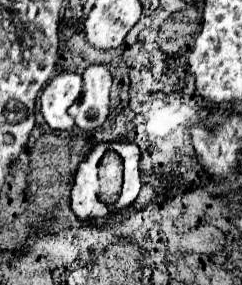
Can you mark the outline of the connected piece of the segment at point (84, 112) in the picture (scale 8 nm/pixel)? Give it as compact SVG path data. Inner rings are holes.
M90 66L84 70L82 78L84 78L82 96L70 108L70 114L80 130L94 132L96 128L102 128L110 116L112 76L106 70L106 66Z

